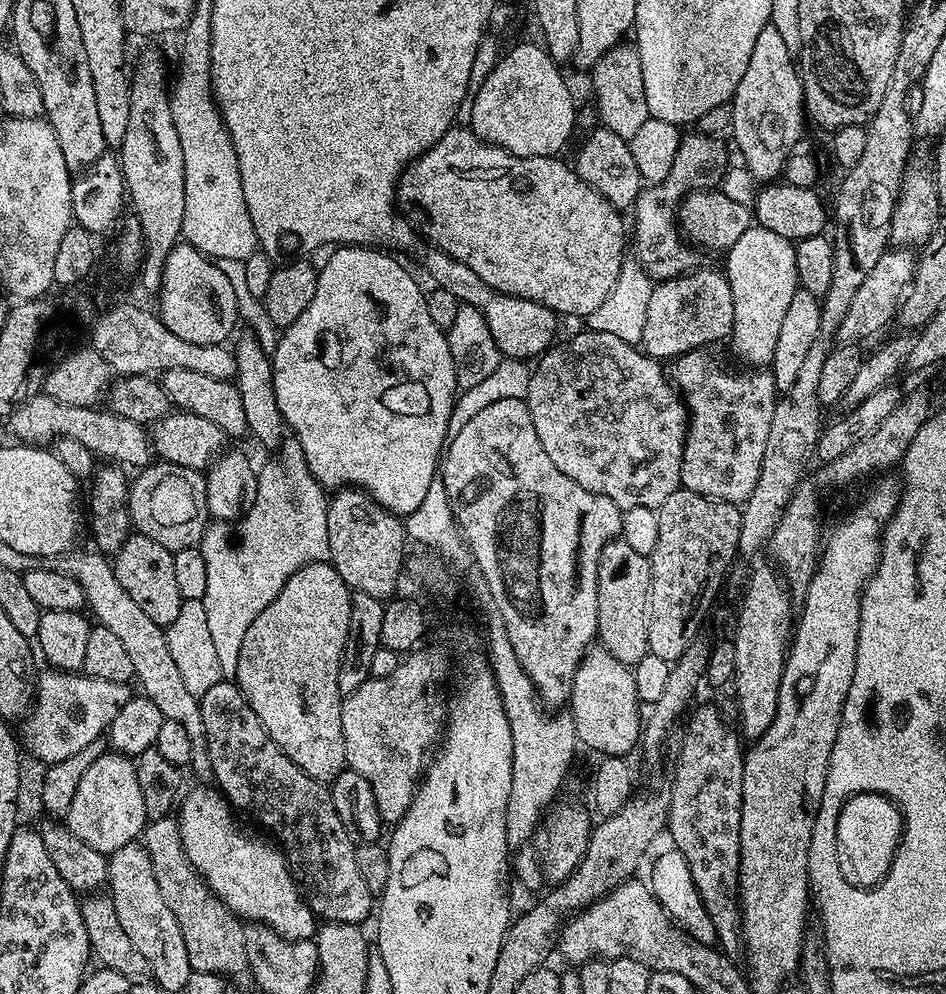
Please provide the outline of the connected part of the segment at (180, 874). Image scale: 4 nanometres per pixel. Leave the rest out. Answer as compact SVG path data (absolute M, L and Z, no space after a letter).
M169 815L151 821L142 833L142 843L154 862L158 886L162 886L170 910L174 910L178 918L193 972L219 972L225 978L232 978L235 972L244 972L248 968L246 940L243 938L245 925L213 894L196 867L189 862L180 837L179 819Z

